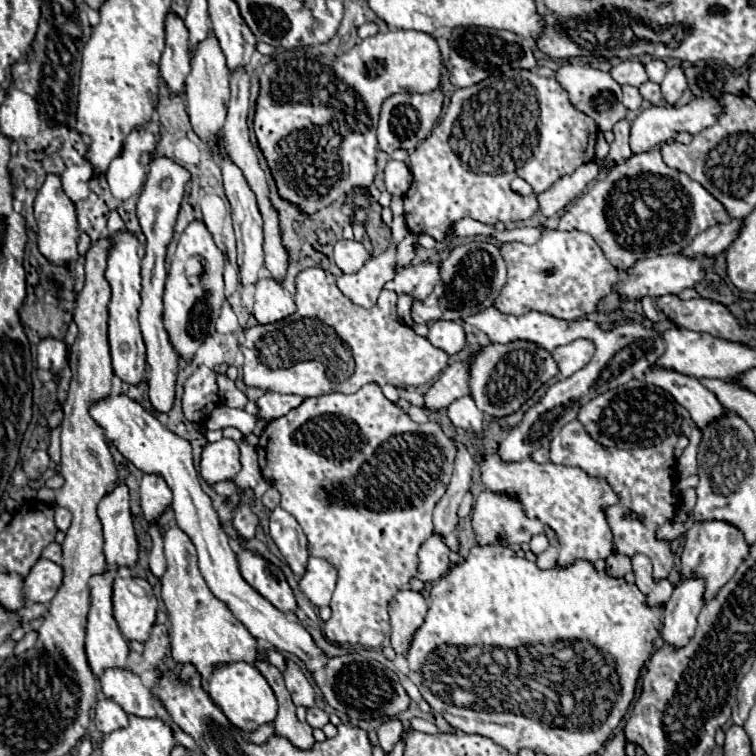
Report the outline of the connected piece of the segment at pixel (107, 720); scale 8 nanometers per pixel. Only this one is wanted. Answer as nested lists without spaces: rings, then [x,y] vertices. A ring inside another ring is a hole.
[[[100,699],[96,703],[96,711],[94,713],[96,713],[94,715],[96,717],[96,727],[102,733],[110,733],[110,731],[122,729],[128,723],[128,715],[112,699]]]

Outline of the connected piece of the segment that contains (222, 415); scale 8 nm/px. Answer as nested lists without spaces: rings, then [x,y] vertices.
[[[218,405],[208,421],[206,421],[206,429],[224,429],[224,427],[236,427],[240,429],[244,435],[252,433],[256,429],[256,415],[246,413],[244,409],[232,409],[226,405]]]

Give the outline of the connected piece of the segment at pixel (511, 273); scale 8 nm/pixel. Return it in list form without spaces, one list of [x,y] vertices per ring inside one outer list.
[[[542,229],[538,243],[504,243],[500,251],[508,267],[508,279],[494,305],[508,315],[542,311],[570,321],[584,319],[620,281],[614,265],[594,247],[594,239],[582,231]]]

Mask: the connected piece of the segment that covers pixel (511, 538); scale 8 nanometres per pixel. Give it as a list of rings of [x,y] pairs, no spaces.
[[[482,491],[476,497],[476,505],[472,507],[472,527],[476,533],[476,539],[480,545],[498,545],[498,537],[504,537],[508,543],[528,543],[532,535],[544,533],[546,525],[540,523],[538,519],[528,519],[522,511],[522,503],[518,501],[516,495],[508,493],[494,493],[494,491]]]

